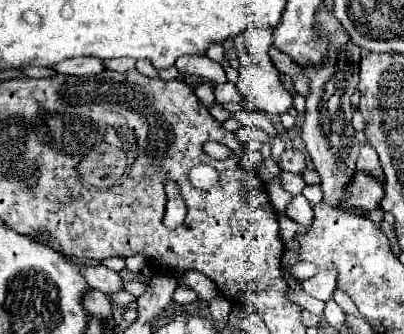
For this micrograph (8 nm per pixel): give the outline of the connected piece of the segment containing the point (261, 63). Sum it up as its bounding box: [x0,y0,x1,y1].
[233,27,292,114]

